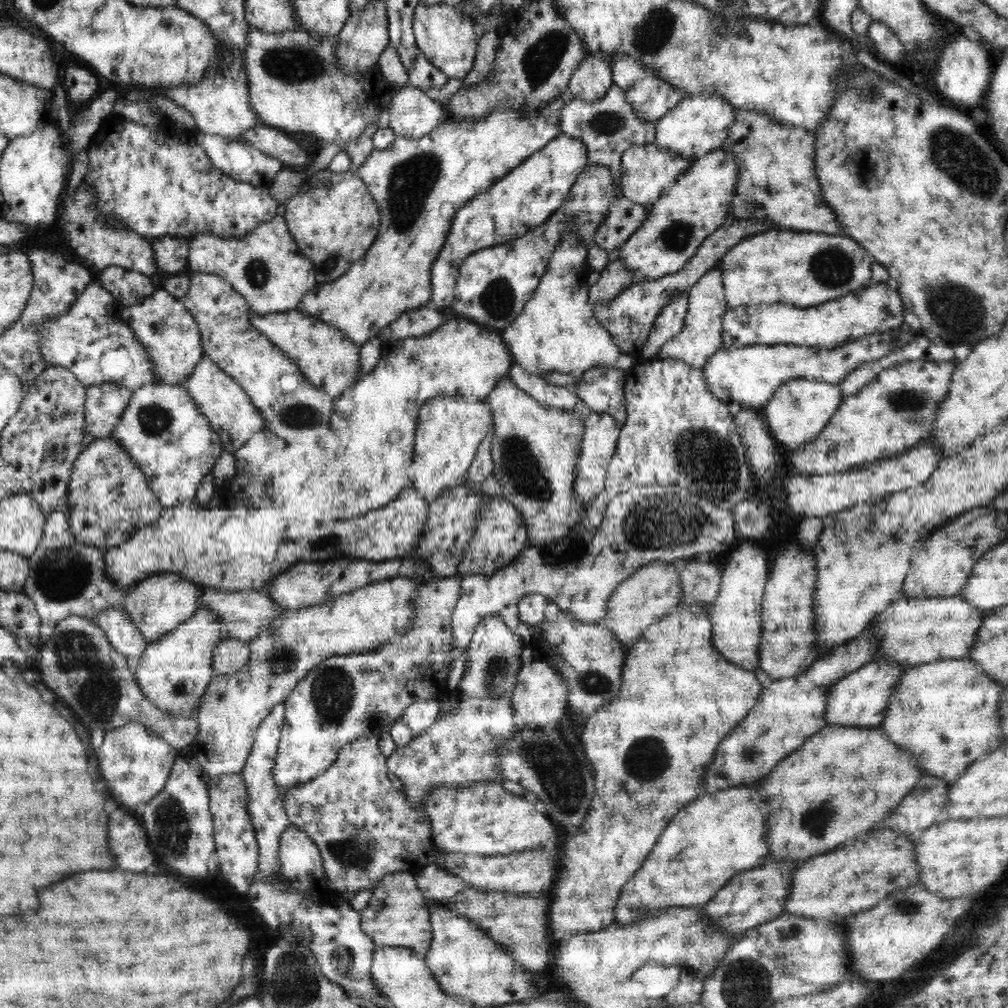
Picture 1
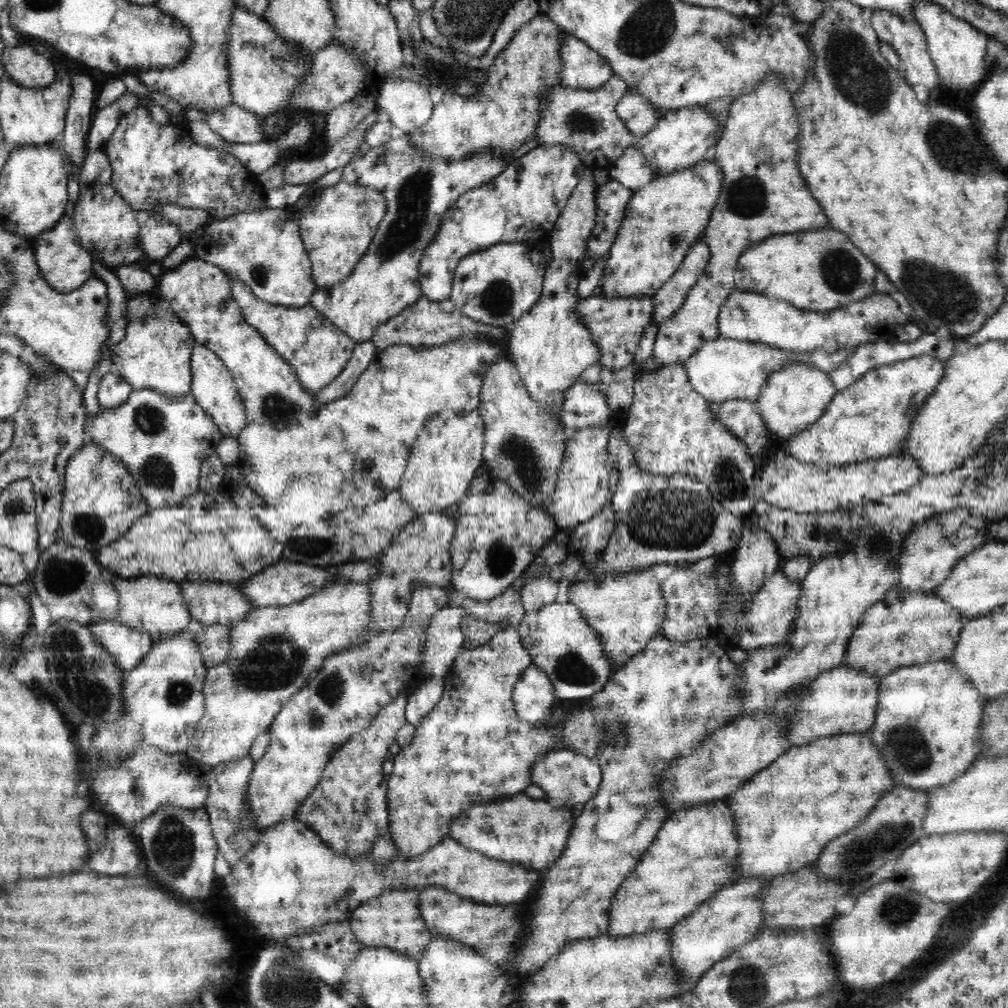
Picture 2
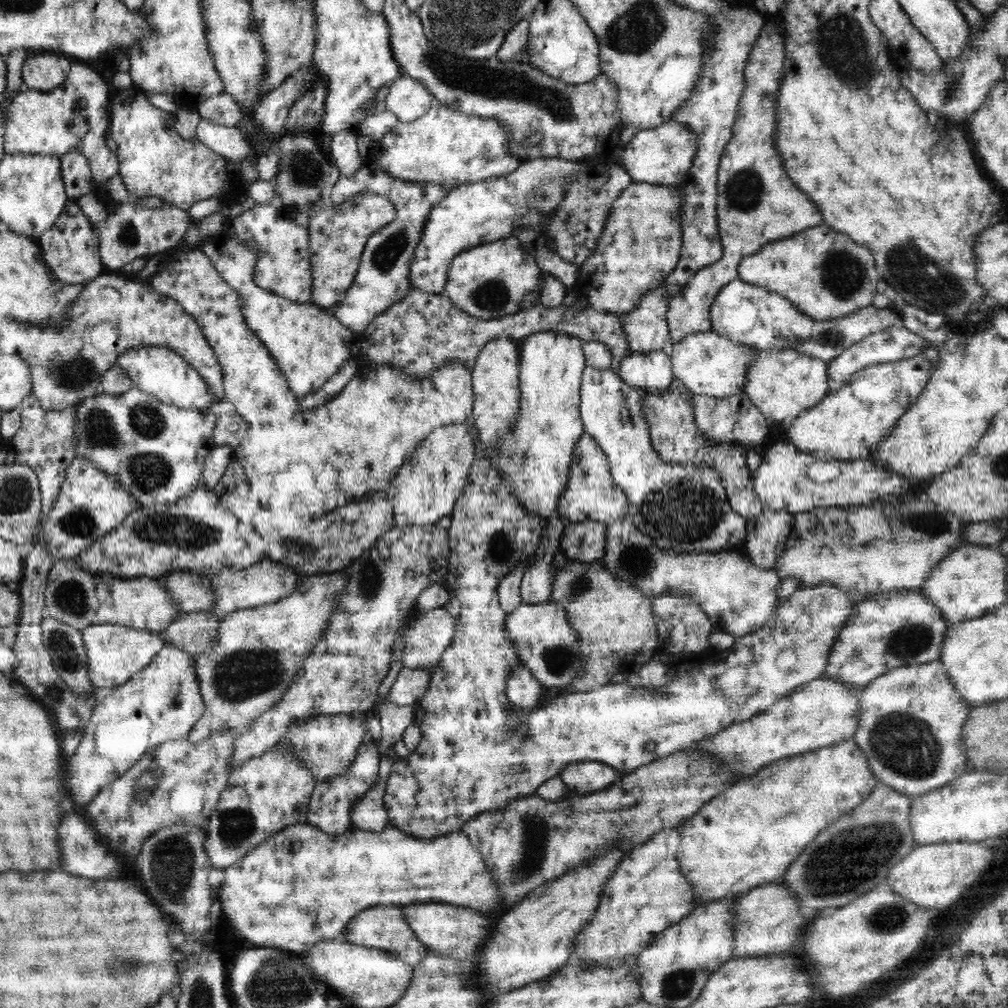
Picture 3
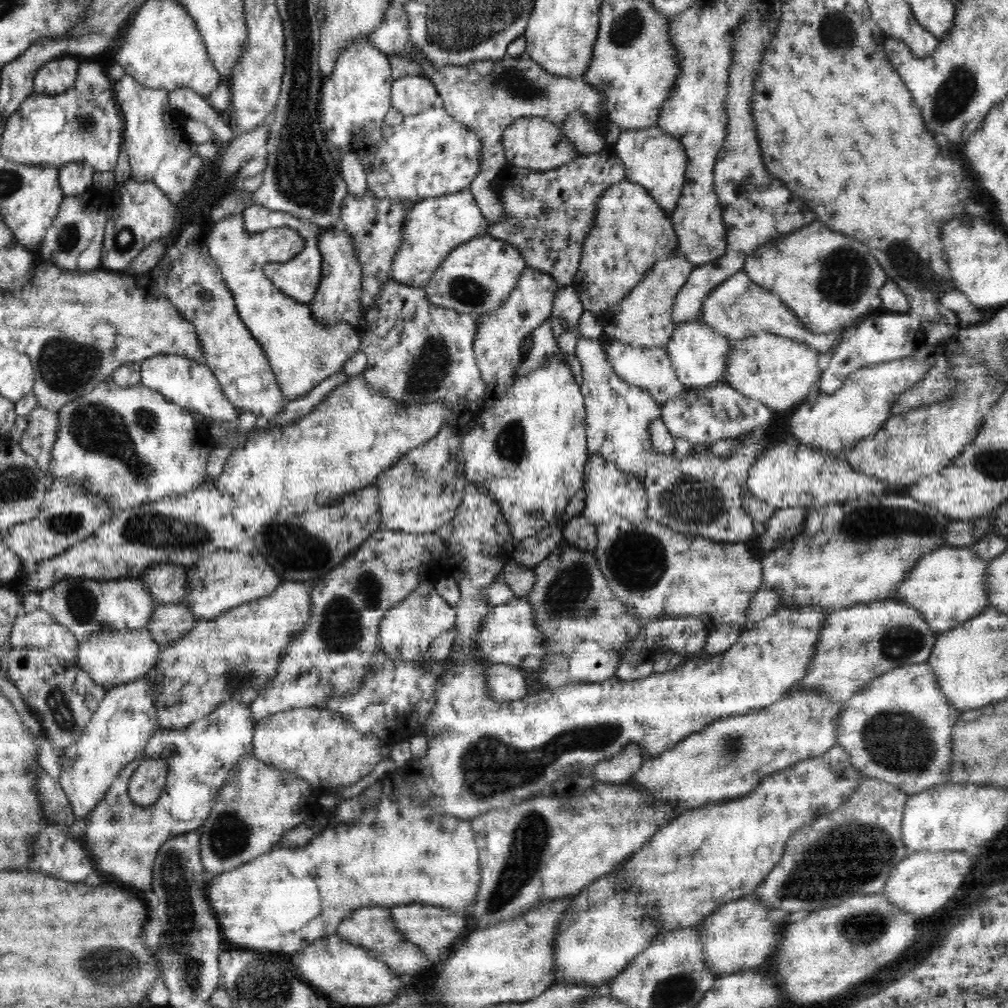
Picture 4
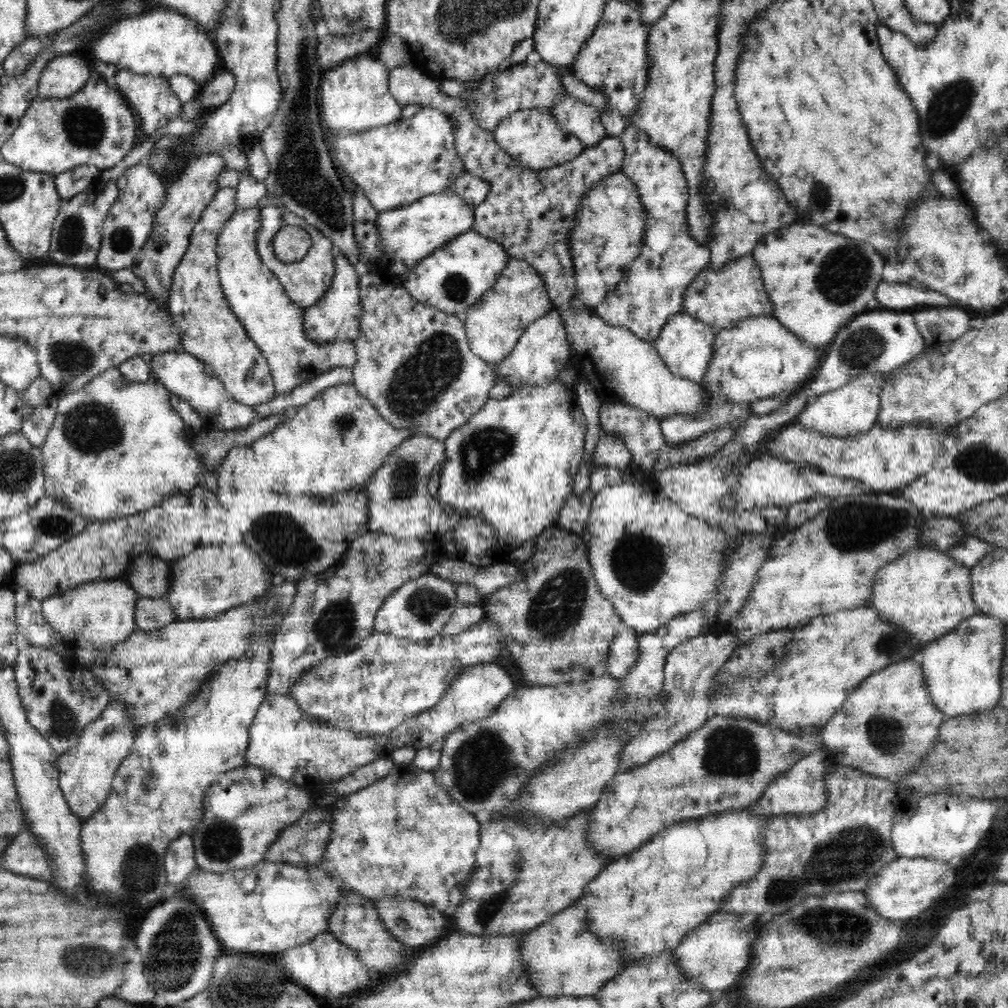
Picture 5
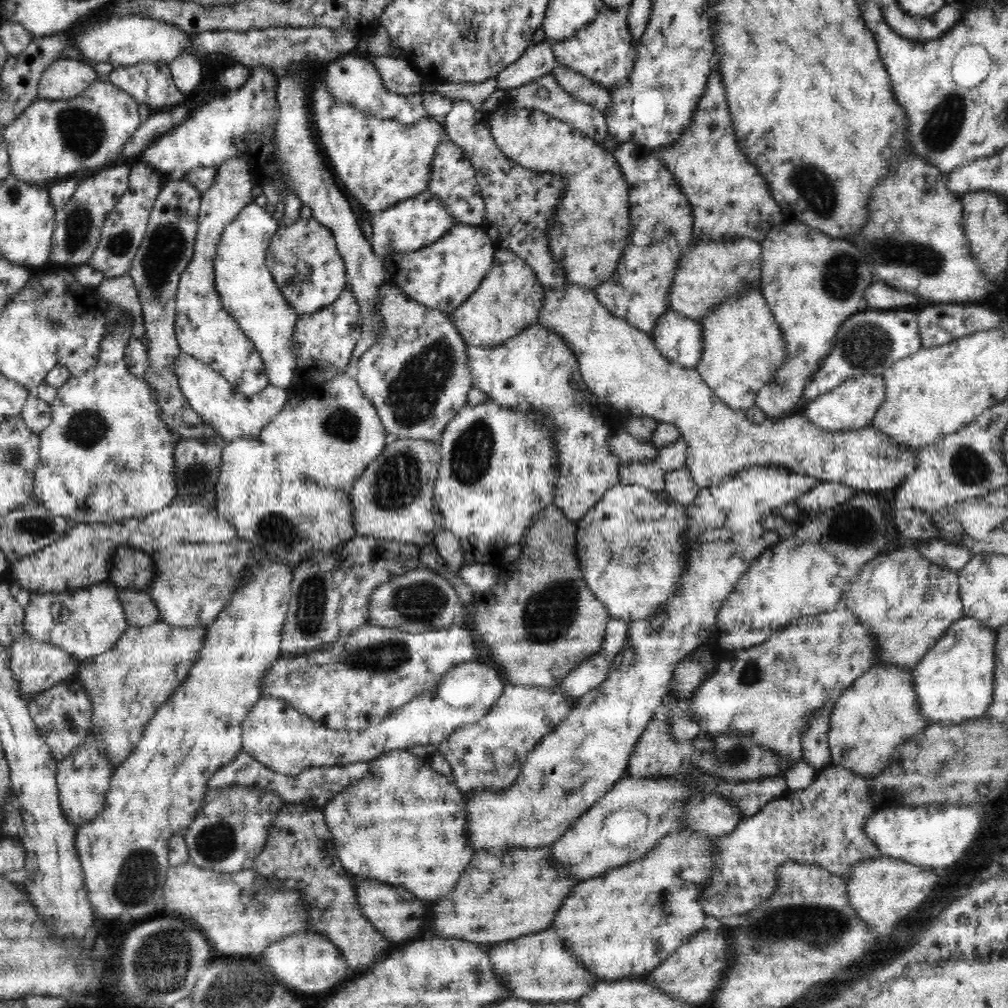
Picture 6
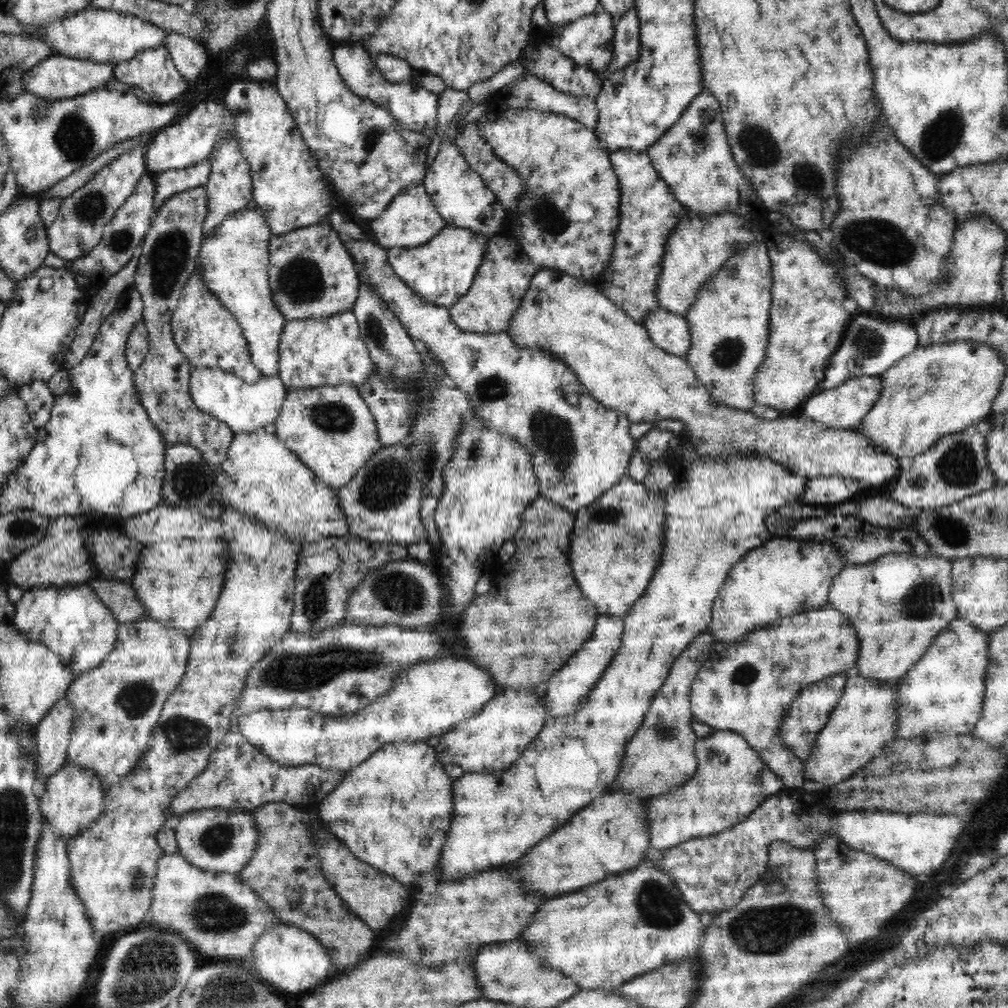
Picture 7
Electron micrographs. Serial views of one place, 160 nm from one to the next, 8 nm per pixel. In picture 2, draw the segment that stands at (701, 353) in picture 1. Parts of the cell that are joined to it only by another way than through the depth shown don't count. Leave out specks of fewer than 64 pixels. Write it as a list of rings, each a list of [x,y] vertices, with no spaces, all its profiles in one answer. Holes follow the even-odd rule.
[[[768,75],[756,90],[738,98],[729,107],[722,134],[715,146],[715,160],[718,161],[724,175],[722,190],[702,238],[710,249],[710,260],[703,274],[699,276],[698,282],[690,289],[686,304],[658,332],[652,354],[658,365],[688,364],[689,358],[703,344],[720,338],[718,324],[720,310],[735,288],[736,262],[738,256],[744,252],[744,248],[778,232],[788,234],[788,232],[802,232],[802,230],[828,226],[826,214],[810,194],[808,184],[798,170],[798,134],[800,134],[798,118],[799,114],[791,96],[787,96],[784,83],[776,75]]]

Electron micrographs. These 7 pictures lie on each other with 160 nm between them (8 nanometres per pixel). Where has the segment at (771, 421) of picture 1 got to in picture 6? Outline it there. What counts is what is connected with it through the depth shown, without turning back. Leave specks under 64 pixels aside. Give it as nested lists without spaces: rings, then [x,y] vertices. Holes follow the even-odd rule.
[[[759,286],[728,300],[702,320],[704,348],[697,372],[714,394],[734,410],[754,407],[758,391],[782,370],[787,359],[782,329],[772,315]]]

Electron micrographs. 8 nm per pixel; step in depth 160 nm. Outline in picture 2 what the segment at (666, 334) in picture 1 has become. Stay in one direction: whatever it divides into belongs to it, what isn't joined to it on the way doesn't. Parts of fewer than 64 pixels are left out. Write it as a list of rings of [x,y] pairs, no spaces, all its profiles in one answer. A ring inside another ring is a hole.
[[[700,239],[682,261],[681,267],[667,280],[653,296],[653,322],[657,328],[662,328],[668,320],[680,312],[686,304],[690,289],[698,282],[704,268],[710,260],[710,249]]]

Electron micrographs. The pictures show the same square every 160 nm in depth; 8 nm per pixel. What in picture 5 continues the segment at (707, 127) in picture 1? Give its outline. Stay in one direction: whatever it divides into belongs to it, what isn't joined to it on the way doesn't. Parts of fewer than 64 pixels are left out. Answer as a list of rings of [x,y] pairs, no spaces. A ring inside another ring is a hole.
[[[629,124],[619,134],[625,159],[621,171],[638,187],[648,229],[641,255],[626,276],[597,308],[597,316],[612,328],[624,328],[639,340],[655,343],[670,318],[683,312],[685,290],[710,262],[711,252],[694,242],[686,227],[688,183],[673,152],[652,144],[646,132]]]

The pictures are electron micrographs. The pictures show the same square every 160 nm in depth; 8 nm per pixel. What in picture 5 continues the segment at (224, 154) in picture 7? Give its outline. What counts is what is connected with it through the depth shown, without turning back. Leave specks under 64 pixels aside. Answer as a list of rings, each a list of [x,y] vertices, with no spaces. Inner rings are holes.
[[[220,189],[194,225],[190,244],[182,260],[179,260],[178,266],[174,268],[167,306],[178,331],[182,333],[183,350],[212,368],[214,375],[224,384],[230,398],[238,404],[251,407],[266,404],[277,392],[266,357],[232,313],[221,287],[217,269],[216,240],[222,224],[236,211],[234,204],[236,189]]]

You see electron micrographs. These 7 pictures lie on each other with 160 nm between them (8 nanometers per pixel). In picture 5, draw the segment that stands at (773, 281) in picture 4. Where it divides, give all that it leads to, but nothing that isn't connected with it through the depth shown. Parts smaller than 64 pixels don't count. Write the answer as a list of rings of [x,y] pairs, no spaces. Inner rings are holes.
[[[794,222],[780,227],[778,232],[765,234],[756,244],[752,257],[758,265],[760,278],[770,301],[774,303],[776,319],[802,342],[822,348],[836,339],[838,332],[856,317],[868,311],[868,302],[875,299],[877,286],[882,282],[885,260],[870,244],[862,246],[846,236],[835,235],[817,224]]]

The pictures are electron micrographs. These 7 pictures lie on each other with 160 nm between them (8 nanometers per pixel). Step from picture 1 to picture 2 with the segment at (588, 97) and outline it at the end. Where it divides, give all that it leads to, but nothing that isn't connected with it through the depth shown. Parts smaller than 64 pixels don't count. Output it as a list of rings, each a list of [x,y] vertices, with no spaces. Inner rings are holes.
[[[569,35],[562,45],[561,85],[576,90],[596,90],[616,75],[610,63],[584,41]]]

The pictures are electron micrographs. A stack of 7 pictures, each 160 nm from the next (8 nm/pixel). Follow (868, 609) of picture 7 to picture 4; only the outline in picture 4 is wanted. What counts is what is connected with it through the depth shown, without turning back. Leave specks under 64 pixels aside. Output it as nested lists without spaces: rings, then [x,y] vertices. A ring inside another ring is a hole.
[[[942,546],[916,563],[898,588],[898,598],[917,608],[934,632],[956,628],[990,606],[989,562],[978,556],[973,547]]]

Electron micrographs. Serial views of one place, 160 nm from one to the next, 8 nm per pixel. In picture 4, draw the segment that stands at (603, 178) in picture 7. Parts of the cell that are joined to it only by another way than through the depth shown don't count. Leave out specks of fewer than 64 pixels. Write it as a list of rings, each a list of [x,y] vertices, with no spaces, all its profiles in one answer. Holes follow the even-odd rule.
[[[542,117],[521,118],[514,122],[505,130],[503,145],[508,165],[527,168],[534,172],[549,171],[574,162],[579,157],[574,143],[560,134],[554,123]],[[624,179],[608,187],[597,204],[594,228],[586,237],[582,258],[572,280],[583,303],[583,310],[600,317],[620,308],[626,295],[641,282],[660,259],[679,248],[670,213],[654,200],[641,184]]]

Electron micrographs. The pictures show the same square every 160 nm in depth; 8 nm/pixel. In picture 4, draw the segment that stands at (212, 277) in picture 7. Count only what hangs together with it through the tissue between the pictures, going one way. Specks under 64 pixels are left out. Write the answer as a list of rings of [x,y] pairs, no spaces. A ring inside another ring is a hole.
[[[234,214],[215,223],[207,234],[206,246],[232,291],[239,316],[268,357],[283,392],[283,404],[299,399],[320,382],[344,371],[346,361],[361,347],[356,327],[343,321],[318,323],[308,303],[286,296],[264,275],[265,266],[290,260],[302,250],[303,240],[296,231],[282,227],[249,233],[242,214]]]

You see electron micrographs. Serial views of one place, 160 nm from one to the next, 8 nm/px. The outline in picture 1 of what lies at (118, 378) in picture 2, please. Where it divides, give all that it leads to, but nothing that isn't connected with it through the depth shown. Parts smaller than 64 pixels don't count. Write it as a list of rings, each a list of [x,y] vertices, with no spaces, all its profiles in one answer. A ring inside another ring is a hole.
[[[114,383],[87,387],[83,432],[94,440],[112,438],[115,426],[129,405],[133,392]]]

